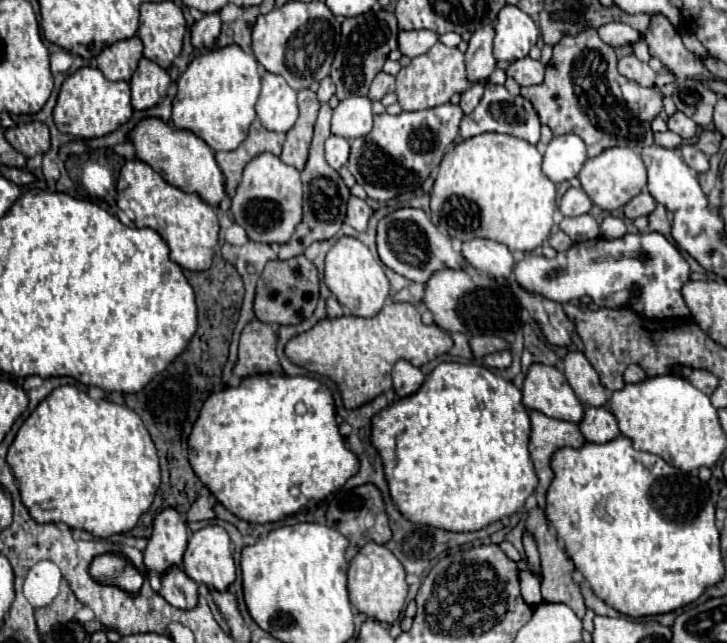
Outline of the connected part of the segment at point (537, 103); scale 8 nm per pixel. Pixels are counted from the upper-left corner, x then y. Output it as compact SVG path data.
M588 28L578 36L564 36L554 46L554 54L546 66L544 82L540 86L522 88L520 94L532 102L542 124L548 124L550 130L554 132L554 136L562 136L562 134L580 136L586 144L590 158L594 158L614 146L626 146L640 154L642 148L654 144L650 124L662 110L662 96L654 88L636 86L634 82L628 82L624 76L620 76L616 70L614 48L604 44L594 28Z

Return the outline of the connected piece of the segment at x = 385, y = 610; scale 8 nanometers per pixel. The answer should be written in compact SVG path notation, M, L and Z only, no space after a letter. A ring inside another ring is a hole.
M368 542L350 562L348 592L350 592L350 602L358 608L358 612L364 612L366 616L378 622L386 624L396 622L406 606L406 594L408 594L406 572L402 562L386 546Z

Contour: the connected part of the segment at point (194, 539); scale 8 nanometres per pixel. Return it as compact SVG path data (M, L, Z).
M206 526L206 528L194 532L190 536L188 548L184 552L182 570L196 584L206 584L210 590L226 592L228 586L236 578L236 566L234 566L234 558L232 558L232 552L230 552L230 538L228 538L226 530L220 528L220 526Z

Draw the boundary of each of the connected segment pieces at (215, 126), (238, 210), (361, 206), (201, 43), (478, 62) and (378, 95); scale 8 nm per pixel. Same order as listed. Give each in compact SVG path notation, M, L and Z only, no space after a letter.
M240 46L210 50L190 62L176 82L172 106L172 124L202 138L214 152L236 150L248 136L248 128L256 118L256 102L260 96L258 62Z
M260 154L244 168L244 178L232 198L230 208L234 222L246 230L250 240L266 244L284 244L292 238L302 218L302 182L294 166L284 164L274 154Z
M352 196L348 200L348 216L346 216L346 224L350 224L352 228L356 228L358 232L364 232L368 226L368 218L372 216L372 210L368 208L368 204L356 196Z
M216 12L206 14L202 20L198 20L192 26L192 44L198 50L212 48L220 36L220 26L222 26L222 22L220 22L220 16Z
M482 26L476 30L468 42L466 50L466 70L470 80L488 78L496 70L496 58L492 54L492 40L494 40L494 28Z
M380 72L380 74L374 78L372 86L370 86L368 98L370 98L370 100L382 100L382 96L388 94L388 92L392 92L392 90L394 90L394 76L390 76L390 74L386 74L386 72Z

